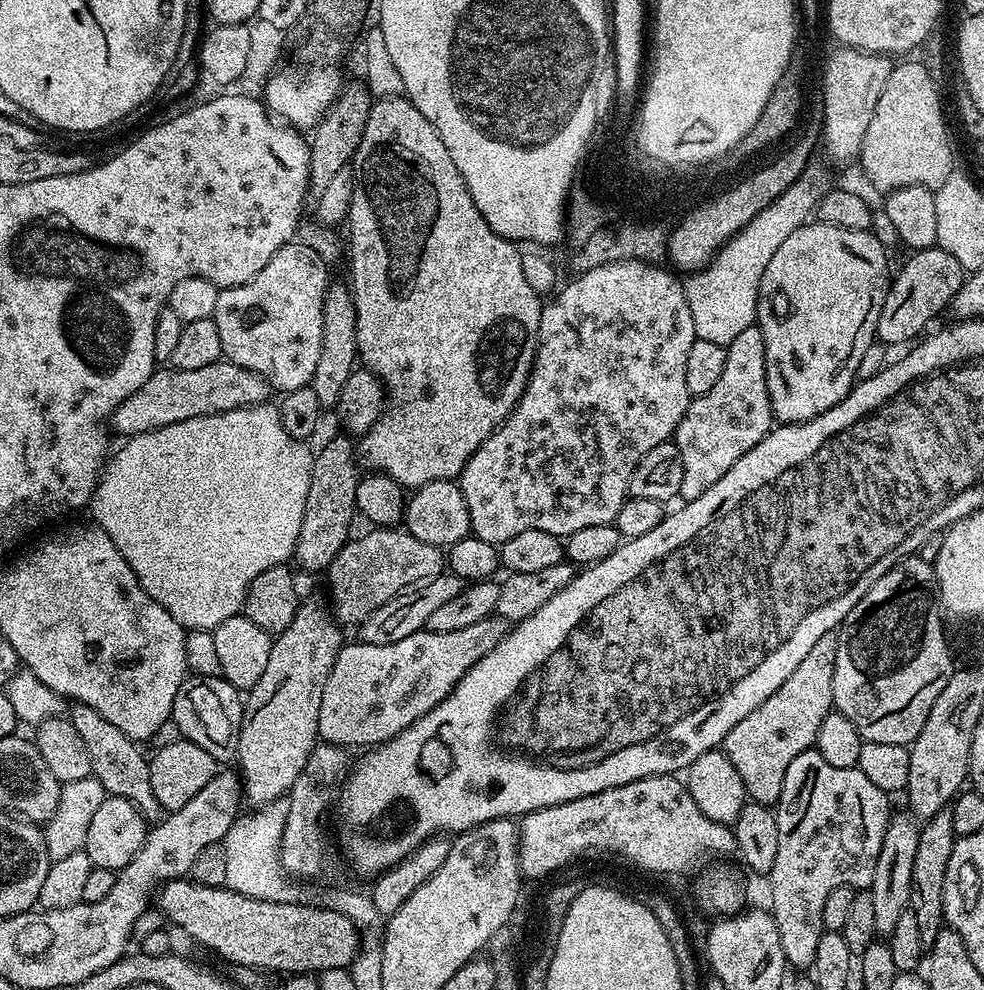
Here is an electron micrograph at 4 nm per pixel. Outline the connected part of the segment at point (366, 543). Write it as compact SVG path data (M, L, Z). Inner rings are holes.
M383 526L369 530L370 532L358 539L356 537L349 539L339 551L338 557L334 558L334 562L326 569L333 615L339 623L346 626L347 624L353 624L353 626L362 624L374 610L380 609L398 593L420 583L432 581L446 568L446 554L443 549L434 547L432 543L419 541L405 529Z

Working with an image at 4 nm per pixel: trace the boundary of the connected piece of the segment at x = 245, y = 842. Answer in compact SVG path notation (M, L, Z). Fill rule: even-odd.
M281 798L269 804L259 805L249 816L241 814L236 817L236 821L232 823L222 841L226 850L227 887L259 900L334 910L354 921L361 931L377 930L378 932L383 927L384 920L369 893L365 891L362 893L352 888L342 889L338 886L332 886L326 892L319 892L316 888L307 888L304 885L307 883L293 882L290 879L289 873L284 871L283 861L280 860L280 847L286 830L287 813L288 801ZM291 882L296 884L291 884Z

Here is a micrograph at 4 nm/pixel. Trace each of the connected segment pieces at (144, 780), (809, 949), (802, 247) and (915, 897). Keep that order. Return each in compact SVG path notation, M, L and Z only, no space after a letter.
M73 703L67 709L66 716L71 720L74 730L78 730L82 743L86 746L86 754L90 758L92 775L98 778L98 782L102 782L105 793L126 798L143 814L145 820L155 821L161 815L162 809L158 798L154 798L154 790L150 787L149 757L140 753L141 745L122 734L122 730L118 730L114 722L106 722L106 718L98 714L98 710L85 704Z
M815 750L798 754L790 766L786 766L786 778L782 780L780 801L774 811L778 822L778 855L774 866L768 871L766 883L772 887L770 911L778 926L778 938L782 938L782 954L789 965L811 969L814 953L818 951L818 938L825 932L822 922L822 906L830 890L846 886L857 890L872 887L874 866L878 866L878 854L882 850L882 838L886 838L889 793L878 790L859 768L830 766L826 758Z
M819 222L803 224L798 230L794 230L794 234L790 234L790 238L786 238L786 242L782 242L782 246L778 246L778 250L774 250L774 258L770 258L769 264L766 265L766 274L762 274L758 290L756 324L762 330L762 338L766 342L766 386L772 403L772 414L777 421L785 424L801 424L804 420L813 420L815 416L822 415L838 402L842 402L842 398L848 396L852 385L857 383L861 375L860 367L863 366L864 359L872 348L872 340L874 344L877 339L878 314L882 314L882 302L886 302L890 283L888 256L889 253L882 246L882 242L878 242L878 238L873 236L871 231L842 230L838 226L826 226Z
M950 811L934 814L934 818L923 821L918 838L918 851L914 854L914 870L912 871L912 899L910 911L918 922L918 930L922 942L932 945L938 938L944 922L944 887L946 886L946 866L950 866L950 854L956 845L956 832Z

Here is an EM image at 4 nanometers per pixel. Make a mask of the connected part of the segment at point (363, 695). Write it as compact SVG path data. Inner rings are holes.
M493 614L482 622L474 622L474 626L466 626L462 630L421 630L410 634L410 638L402 638L402 642L390 642L386 646L375 646L364 641L355 642L356 644L345 643L335 658L334 666L327 676L326 688L323 690L318 716L320 740L343 748L370 748L394 738L402 730L410 727L415 720L434 710L434 706L441 704L458 686L461 678L483 656L490 654L490 650L494 650L494 646L498 646L509 631L509 621Z

